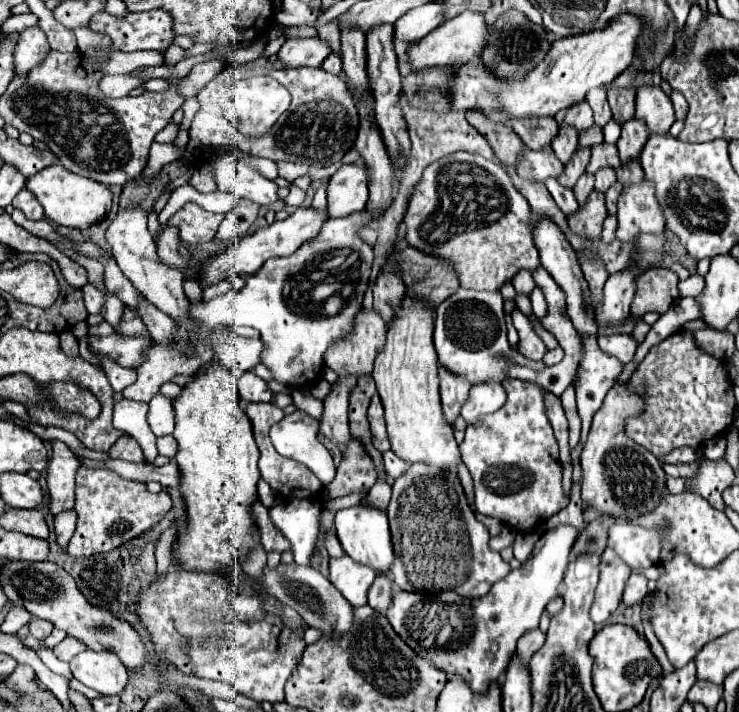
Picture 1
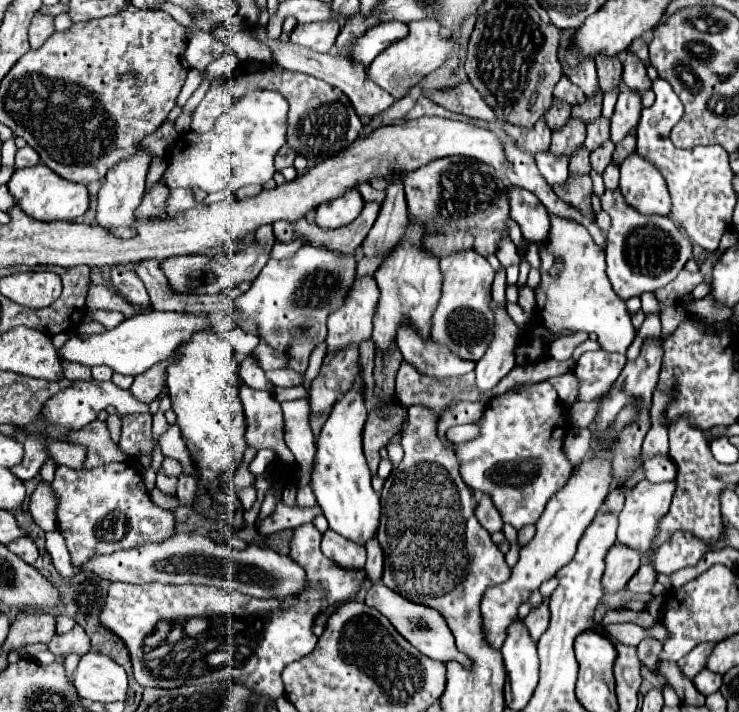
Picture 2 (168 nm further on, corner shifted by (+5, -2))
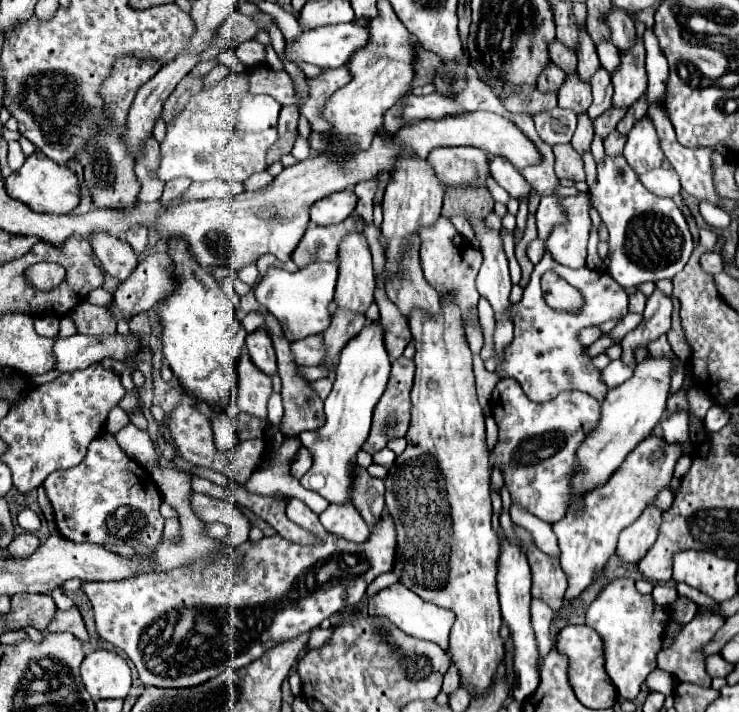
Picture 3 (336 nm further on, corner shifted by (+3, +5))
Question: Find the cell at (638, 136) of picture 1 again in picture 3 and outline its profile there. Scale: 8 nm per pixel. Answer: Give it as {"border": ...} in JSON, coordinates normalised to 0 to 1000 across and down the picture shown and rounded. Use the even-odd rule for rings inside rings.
{"border":[[[869,55],[861,58],[861,66],[855,66],[850,77],[839,74],[839,80],[842,80],[842,91],[828,105],[828,119],[831,119],[828,147],[836,153],[850,153],[874,131],[877,122],[874,97],[871,97],[874,72]]]}

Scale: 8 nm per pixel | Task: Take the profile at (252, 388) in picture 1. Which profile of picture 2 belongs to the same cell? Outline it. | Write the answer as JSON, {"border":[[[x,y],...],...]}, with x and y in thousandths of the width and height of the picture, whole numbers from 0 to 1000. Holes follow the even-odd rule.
{"border":[[[333,503],[325,511],[325,528],[327,534],[346,548],[368,548],[368,537],[360,531],[357,520],[349,514],[349,508],[344,508],[344,503]]]}

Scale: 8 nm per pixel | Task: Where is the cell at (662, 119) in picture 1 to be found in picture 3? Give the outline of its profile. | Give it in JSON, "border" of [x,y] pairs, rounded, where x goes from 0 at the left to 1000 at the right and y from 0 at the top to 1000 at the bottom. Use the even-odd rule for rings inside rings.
{"border":[[[828,10],[828,15],[823,18],[823,35],[828,38],[828,60],[839,72],[850,72],[858,66],[861,38],[853,21],[844,21],[842,15],[834,15],[834,10]]]}

